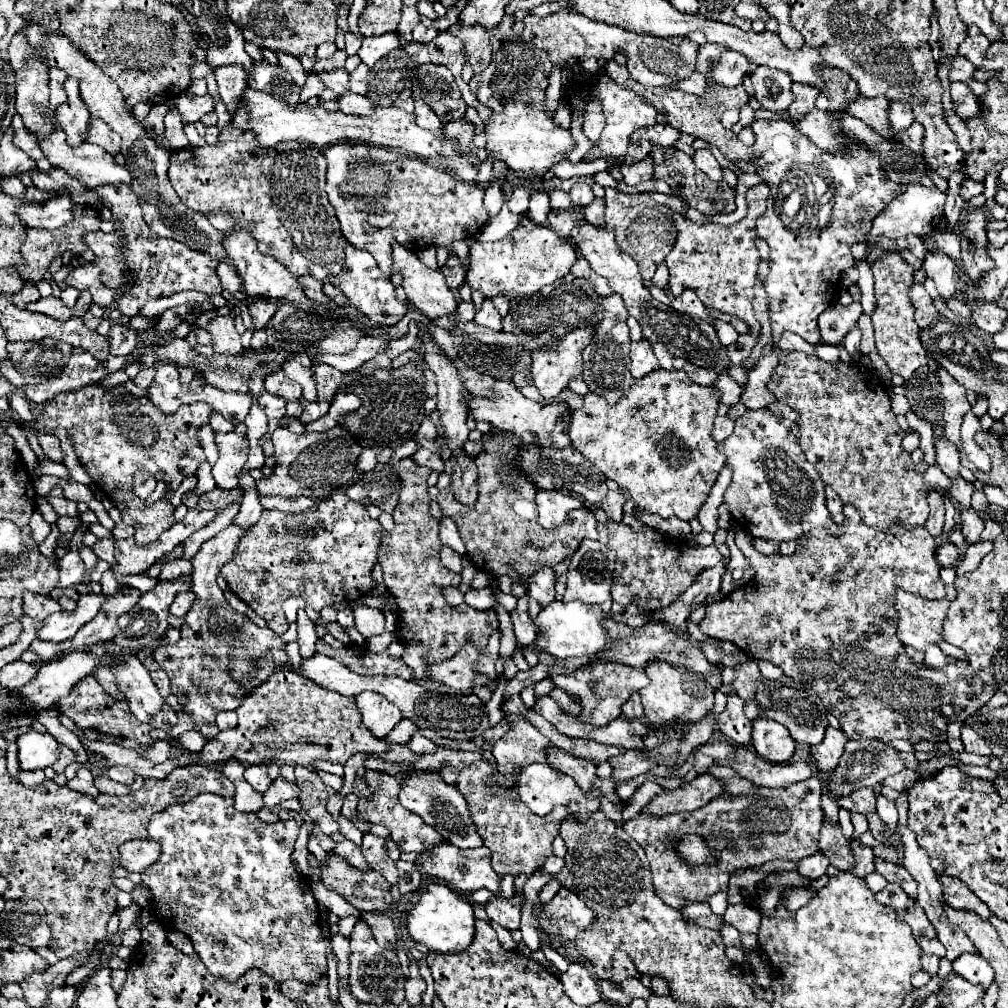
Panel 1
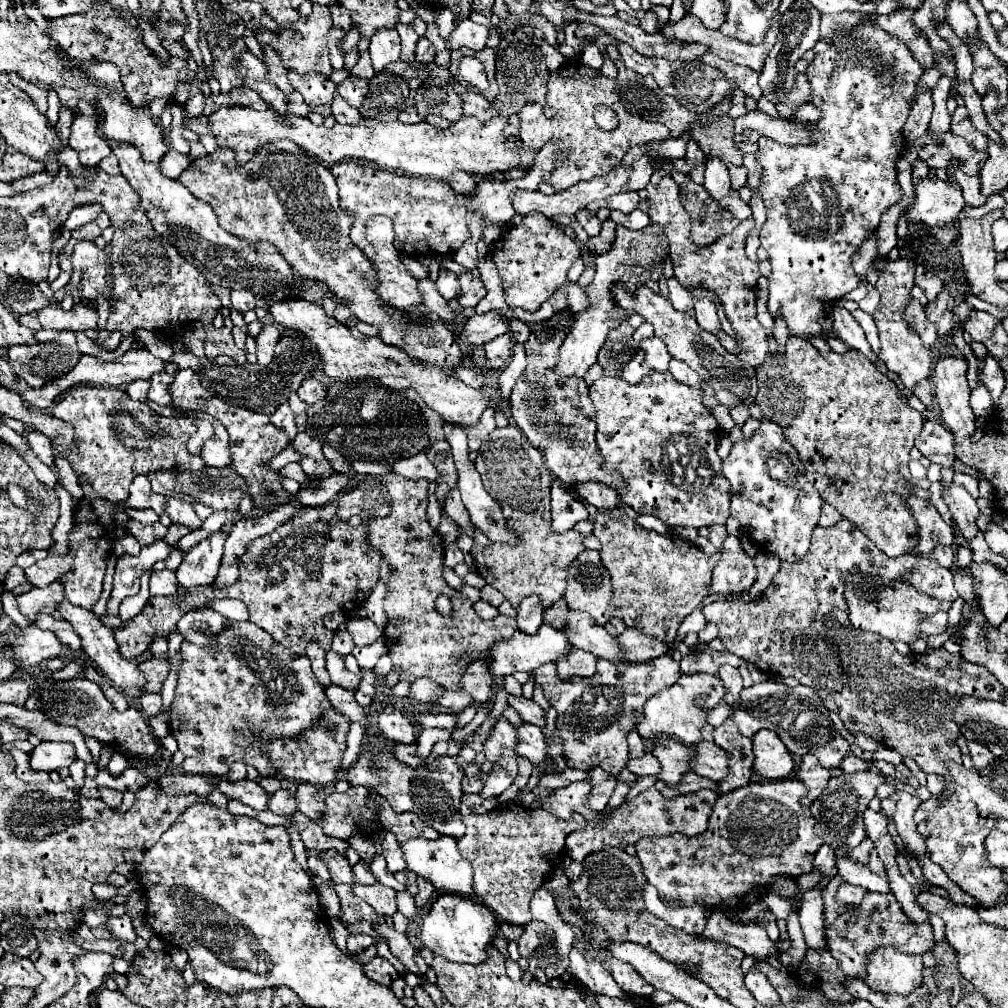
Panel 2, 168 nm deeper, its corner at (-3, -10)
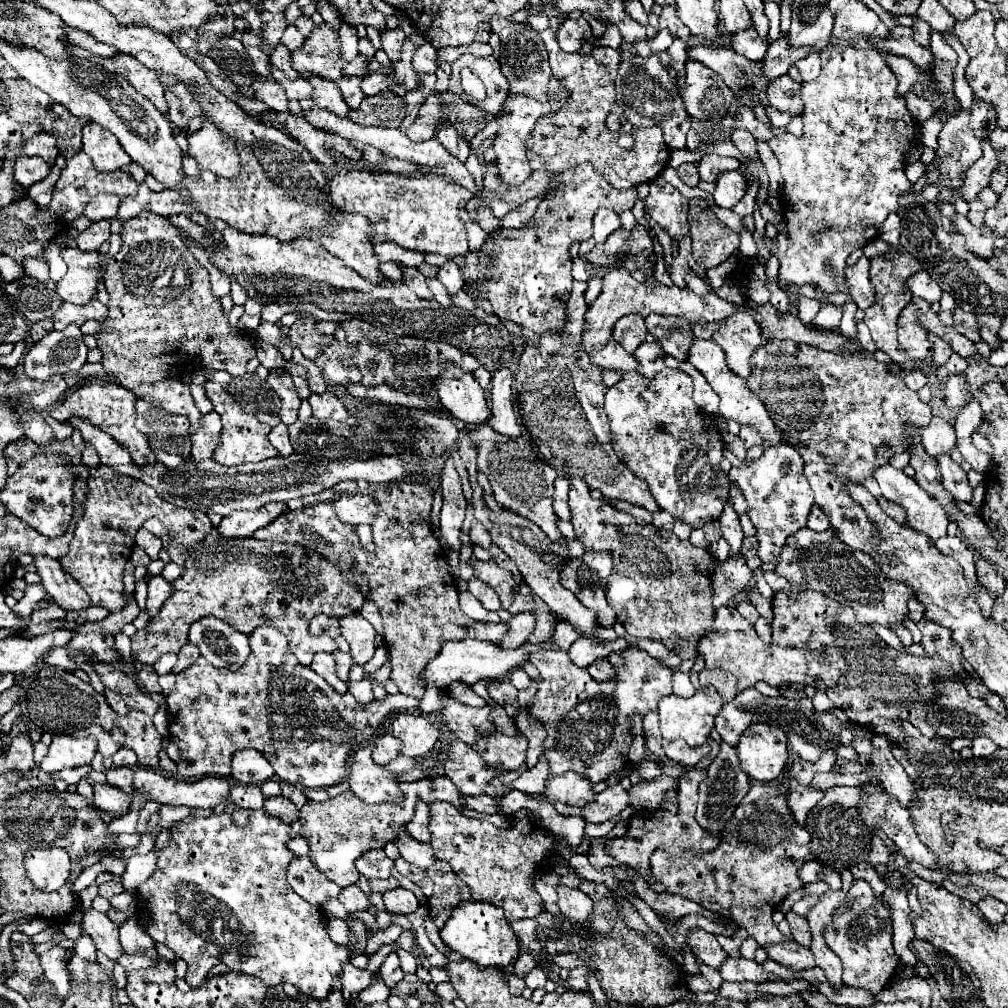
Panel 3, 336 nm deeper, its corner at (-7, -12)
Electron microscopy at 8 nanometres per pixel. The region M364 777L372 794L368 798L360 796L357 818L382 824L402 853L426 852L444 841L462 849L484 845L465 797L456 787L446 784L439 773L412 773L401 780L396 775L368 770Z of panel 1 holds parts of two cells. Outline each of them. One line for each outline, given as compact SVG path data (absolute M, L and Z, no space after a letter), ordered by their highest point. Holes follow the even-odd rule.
M368 770L364 777L368 786L372 789L372 794L368 798L360 796L357 806L357 818L359 820L365 820L365 822L373 822L379 825L382 824L390 832L393 842L395 842L402 853L426 852L444 842L444 838L435 829L422 822L422 818L410 810L406 810L399 803L398 791L402 791L403 788L403 783L399 776L382 771Z
M412 773L402 780L402 791L398 791L399 803L422 818L422 822L435 829L444 841L462 849L478 848L484 845L483 837L477 831L468 810L465 797L453 785L445 783L439 773Z

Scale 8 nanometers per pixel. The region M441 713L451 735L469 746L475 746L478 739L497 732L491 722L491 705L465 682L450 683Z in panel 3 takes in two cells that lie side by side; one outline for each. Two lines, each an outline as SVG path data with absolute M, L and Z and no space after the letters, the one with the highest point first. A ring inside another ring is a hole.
M454 681L447 687L447 695L461 704L467 704L475 708L482 708L487 705L484 698L481 698L474 690L472 685L467 685L462 681Z
M446 695L441 713L444 725L447 726L451 735L469 746L475 746L478 739L497 732L496 726L491 722L490 704L475 708L461 704Z

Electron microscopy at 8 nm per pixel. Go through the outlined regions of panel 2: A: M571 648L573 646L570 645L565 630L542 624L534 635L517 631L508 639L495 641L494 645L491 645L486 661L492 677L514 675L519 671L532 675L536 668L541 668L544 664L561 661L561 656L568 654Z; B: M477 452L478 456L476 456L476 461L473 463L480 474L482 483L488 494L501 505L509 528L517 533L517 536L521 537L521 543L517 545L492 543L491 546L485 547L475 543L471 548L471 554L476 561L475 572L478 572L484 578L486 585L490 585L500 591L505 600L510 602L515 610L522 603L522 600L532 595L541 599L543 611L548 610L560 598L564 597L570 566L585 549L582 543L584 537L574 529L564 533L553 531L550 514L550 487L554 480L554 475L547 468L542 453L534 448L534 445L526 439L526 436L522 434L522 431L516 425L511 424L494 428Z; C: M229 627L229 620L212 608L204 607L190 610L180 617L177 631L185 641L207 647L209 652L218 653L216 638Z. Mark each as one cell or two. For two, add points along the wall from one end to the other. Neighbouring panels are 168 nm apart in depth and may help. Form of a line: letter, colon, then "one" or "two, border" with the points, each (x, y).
A: one
B: one
C: one

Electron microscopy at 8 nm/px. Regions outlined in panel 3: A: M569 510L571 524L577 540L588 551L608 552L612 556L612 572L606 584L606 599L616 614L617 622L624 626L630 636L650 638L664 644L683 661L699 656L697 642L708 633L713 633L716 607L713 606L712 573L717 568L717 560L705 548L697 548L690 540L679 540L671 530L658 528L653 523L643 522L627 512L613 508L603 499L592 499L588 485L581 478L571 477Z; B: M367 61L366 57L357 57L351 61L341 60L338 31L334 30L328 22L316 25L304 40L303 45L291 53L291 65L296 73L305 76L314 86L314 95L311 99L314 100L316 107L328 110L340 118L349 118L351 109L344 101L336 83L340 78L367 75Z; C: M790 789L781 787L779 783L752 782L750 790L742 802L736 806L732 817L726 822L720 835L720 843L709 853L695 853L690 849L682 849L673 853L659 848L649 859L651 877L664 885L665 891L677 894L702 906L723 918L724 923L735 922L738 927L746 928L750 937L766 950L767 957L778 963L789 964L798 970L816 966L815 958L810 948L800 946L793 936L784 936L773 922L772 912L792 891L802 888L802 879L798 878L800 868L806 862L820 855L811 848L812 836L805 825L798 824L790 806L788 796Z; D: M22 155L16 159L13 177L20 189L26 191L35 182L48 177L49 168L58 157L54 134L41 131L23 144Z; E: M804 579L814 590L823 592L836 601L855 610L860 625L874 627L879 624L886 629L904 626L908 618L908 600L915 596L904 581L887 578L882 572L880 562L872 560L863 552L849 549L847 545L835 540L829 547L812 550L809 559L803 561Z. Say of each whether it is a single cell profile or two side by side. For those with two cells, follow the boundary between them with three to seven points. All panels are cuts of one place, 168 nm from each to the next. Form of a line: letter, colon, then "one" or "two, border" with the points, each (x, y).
A: one
B: two, border (302, 74), (305, 72), (313, 73), (328, 78), (335, 83)
C: two, border (792, 939), (787, 938), (763, 947)
D: two, border (22, 155), (38, 155), (50, 165)
E: one

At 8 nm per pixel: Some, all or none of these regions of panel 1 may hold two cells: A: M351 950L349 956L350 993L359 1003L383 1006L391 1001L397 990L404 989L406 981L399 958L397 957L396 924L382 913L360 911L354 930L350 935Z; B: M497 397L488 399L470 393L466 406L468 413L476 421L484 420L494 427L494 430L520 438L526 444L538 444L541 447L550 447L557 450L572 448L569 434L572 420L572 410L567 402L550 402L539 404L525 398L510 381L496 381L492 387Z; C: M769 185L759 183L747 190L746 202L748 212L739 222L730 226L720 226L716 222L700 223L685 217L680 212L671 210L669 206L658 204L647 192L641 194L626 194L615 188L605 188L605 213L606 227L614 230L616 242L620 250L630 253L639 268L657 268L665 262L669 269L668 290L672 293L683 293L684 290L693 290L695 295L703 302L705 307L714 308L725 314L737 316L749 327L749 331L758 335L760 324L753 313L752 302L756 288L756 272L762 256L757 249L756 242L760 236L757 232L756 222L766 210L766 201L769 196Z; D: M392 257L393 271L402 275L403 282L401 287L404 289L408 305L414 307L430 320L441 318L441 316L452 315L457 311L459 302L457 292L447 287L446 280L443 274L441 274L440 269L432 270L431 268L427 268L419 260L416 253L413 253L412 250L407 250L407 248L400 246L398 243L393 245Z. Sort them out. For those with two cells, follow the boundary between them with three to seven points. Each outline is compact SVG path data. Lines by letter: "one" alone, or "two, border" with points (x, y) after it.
A: two, border (359, 919), (364, 920), (373, 930), (374, 938), (381, 945), (387, 945), (395, 949)
B: one
C: two, border (674, 211), (672, 217), (677, 233), (675, 241), (666, 254), (664, 261)
D: one

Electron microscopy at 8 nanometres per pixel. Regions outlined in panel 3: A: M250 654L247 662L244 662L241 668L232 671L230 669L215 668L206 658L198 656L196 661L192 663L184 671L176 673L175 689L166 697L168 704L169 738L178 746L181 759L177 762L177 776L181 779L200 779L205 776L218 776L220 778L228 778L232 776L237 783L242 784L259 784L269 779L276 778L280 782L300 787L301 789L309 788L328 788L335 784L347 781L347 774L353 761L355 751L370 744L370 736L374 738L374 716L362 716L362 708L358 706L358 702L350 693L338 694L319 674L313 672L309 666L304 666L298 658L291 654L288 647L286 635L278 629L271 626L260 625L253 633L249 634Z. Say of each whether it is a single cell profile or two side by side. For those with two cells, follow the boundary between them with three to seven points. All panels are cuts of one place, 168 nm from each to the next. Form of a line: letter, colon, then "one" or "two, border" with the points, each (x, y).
A: two, border (231, 775), (231, 757), (239, 749), (252, 747), (264, 756), (273, 770), (274, 777)

